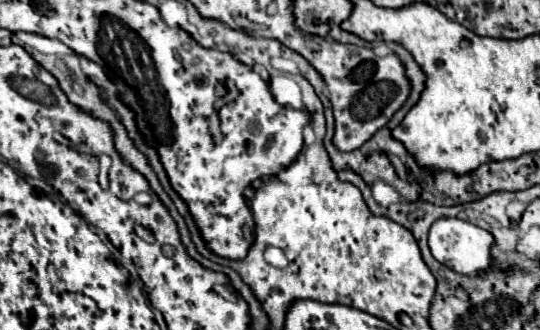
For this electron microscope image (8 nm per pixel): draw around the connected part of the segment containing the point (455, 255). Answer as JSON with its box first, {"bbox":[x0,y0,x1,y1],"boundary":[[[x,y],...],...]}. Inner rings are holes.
{"bbox":[428,219,492,275],"boundary":[[[438,219],[432,227],[430,227],[430,237],[428,237],[428,245],[432,255],[448,265],[450,269],[462,273],[462,275],[478,275],[484,273],[490,265],[492,265],[492,257],[490,257],[490,233],[482,231],[480,227],[474,227],[468,221],[462,219]]]}

